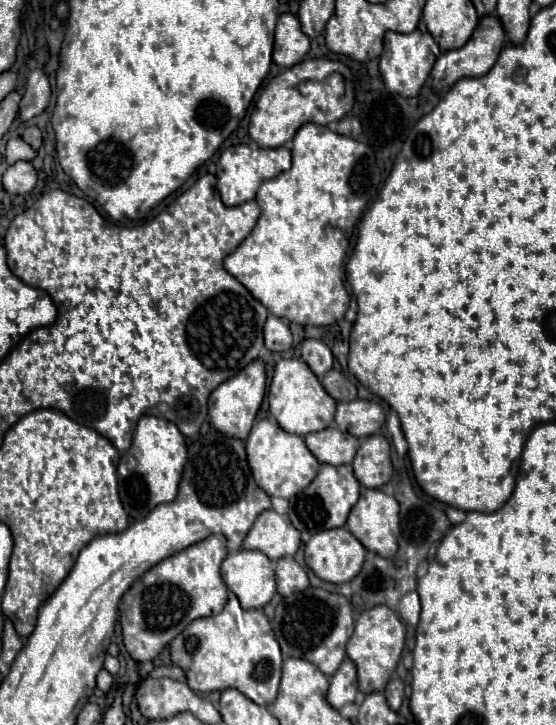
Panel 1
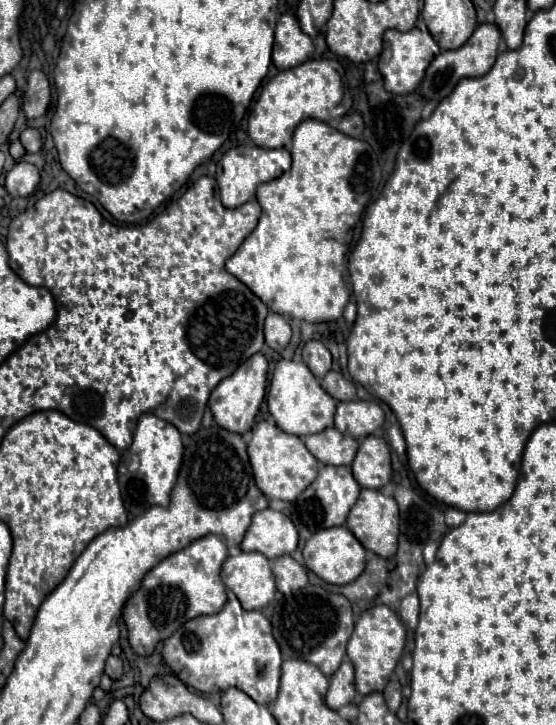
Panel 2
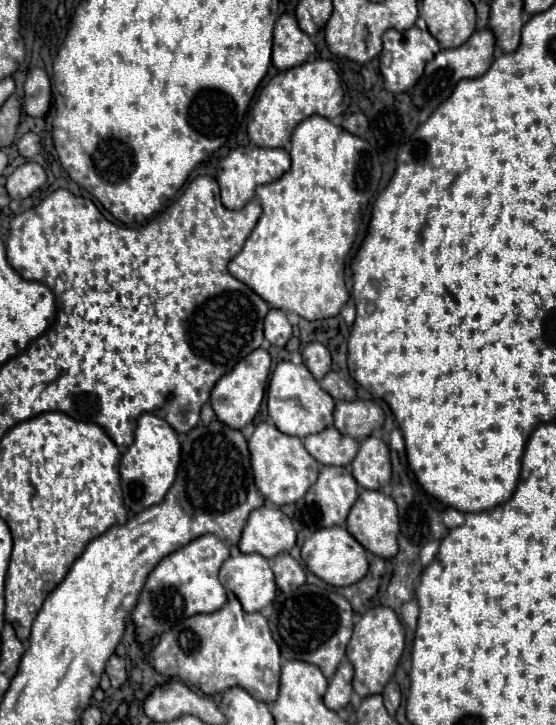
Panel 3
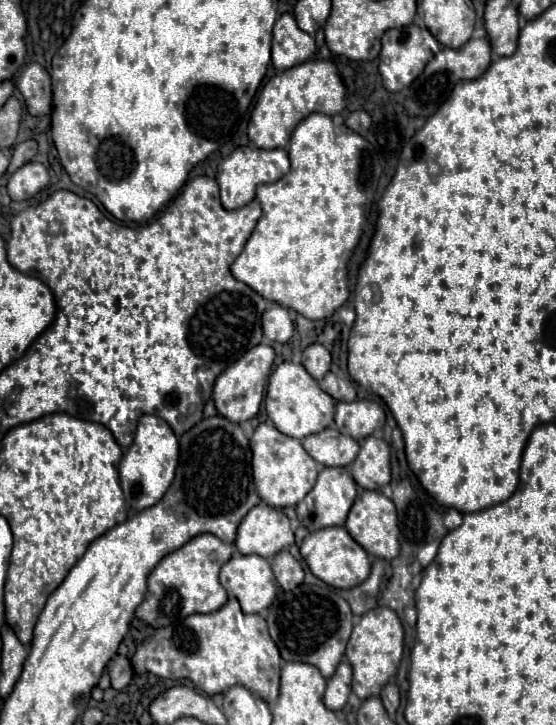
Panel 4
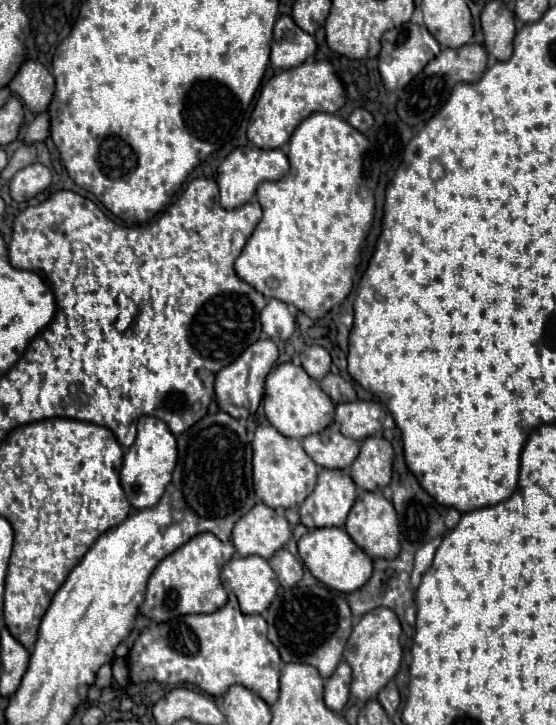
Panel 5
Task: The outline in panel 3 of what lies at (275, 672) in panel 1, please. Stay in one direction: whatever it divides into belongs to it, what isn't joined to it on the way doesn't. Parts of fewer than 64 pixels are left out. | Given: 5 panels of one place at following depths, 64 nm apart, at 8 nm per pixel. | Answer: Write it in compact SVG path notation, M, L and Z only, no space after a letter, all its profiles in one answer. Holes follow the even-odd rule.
M232 592L220 610L196 614L160 636L158 646L150 652L150 664L158 672L192 684L204 694L240 686L252 698L272 704L279 692L280 648L270 634L268 622L260 612L244 612Z

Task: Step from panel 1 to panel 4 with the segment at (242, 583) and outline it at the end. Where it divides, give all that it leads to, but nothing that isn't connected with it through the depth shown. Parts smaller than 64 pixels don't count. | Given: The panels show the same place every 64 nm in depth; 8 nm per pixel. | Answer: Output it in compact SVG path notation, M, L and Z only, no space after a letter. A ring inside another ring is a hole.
M258 554L230 558L220 570L220 584L238 598L246 614L268 608L276 598L276 578L270 562Z

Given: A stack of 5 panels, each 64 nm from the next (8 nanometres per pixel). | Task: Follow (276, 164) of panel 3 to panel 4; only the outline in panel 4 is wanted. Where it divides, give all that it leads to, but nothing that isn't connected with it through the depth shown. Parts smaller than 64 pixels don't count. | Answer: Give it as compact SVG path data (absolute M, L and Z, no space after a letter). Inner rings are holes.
M246 146L246 148L238 148L234 150L228 158L224 158L218 164L218 184L220 184L220 196L222 196L222 206L226 210L236 210L246 206L256 192L258 184L266 184L266 182L276 182L280 180L286 172L290 170L290 160L286 150L276 148L276 150L262 150L256 146Z

